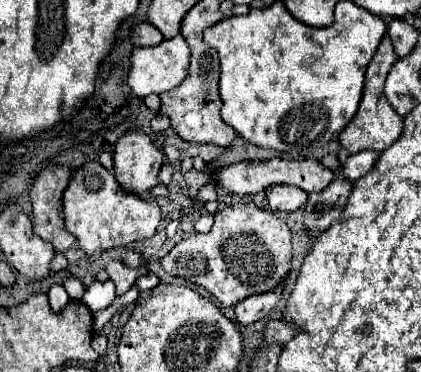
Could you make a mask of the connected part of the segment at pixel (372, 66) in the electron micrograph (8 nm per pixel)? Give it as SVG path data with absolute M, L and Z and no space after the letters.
M385 34L373 60L369 62L367 74L365 74L365 88L363 88L363 98L359 104L357 114L353 116L353 120L341 130L339 140L341 146L349 152L349 154L357 154L361 150L377 150L383 152L387 150L401 134L403 130L403 118L399 118L399 114L389 106L385 94L383 94L383 86L385 86L385 78L389 74L389 70L393 68L393 62L397 62L397 54L393 50L393 44L389 42L389 36Z

